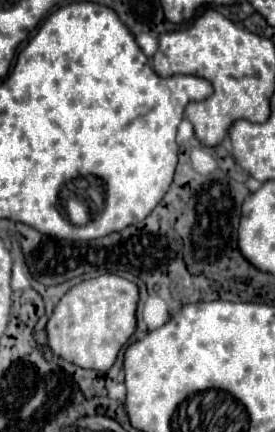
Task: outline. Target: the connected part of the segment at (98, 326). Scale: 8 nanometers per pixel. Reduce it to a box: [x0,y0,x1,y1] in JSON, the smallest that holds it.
[45,274,137,372]

